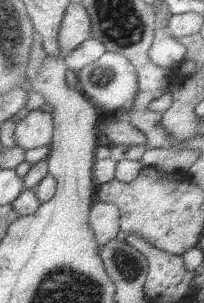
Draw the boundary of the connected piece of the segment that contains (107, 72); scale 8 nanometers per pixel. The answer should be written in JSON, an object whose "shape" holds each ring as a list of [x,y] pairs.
{"shape":[[[106,51],[100,59],[94,63],[82,67],[78,73],[78,89],[90,99],[90,103],[100,113],[122,113],[138,95],[138,75],[136,69],[130,65],[130,61],[124,55]]]}

